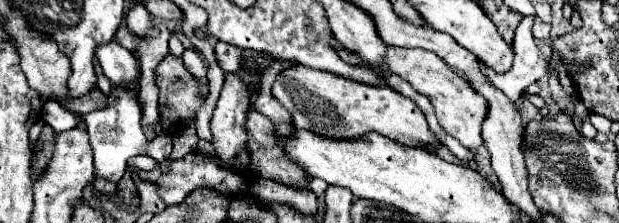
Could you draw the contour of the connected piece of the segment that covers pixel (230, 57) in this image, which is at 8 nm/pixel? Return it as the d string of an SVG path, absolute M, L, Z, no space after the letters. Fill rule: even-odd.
M217 40L215 44L215 54L217 54L217 60L219 60L219 66L225 70L225 72L237 72L241 68L241 60L243 60L243 50L237 48L237 46L229 46L225 44L223 40Z

